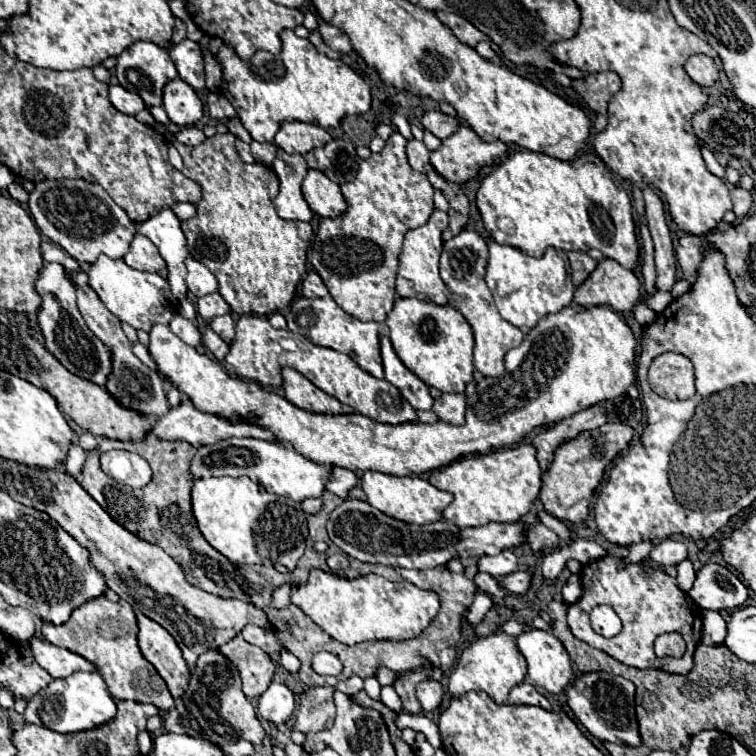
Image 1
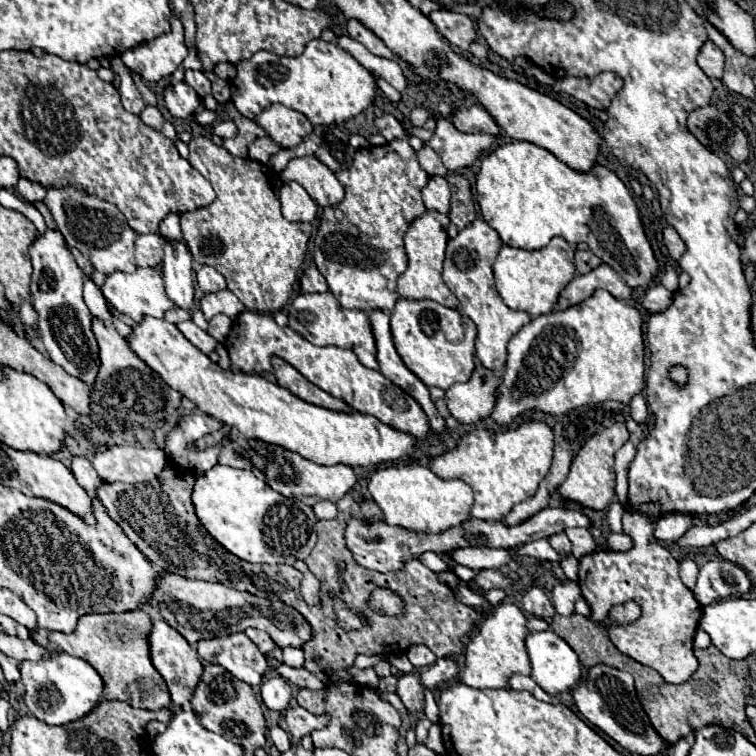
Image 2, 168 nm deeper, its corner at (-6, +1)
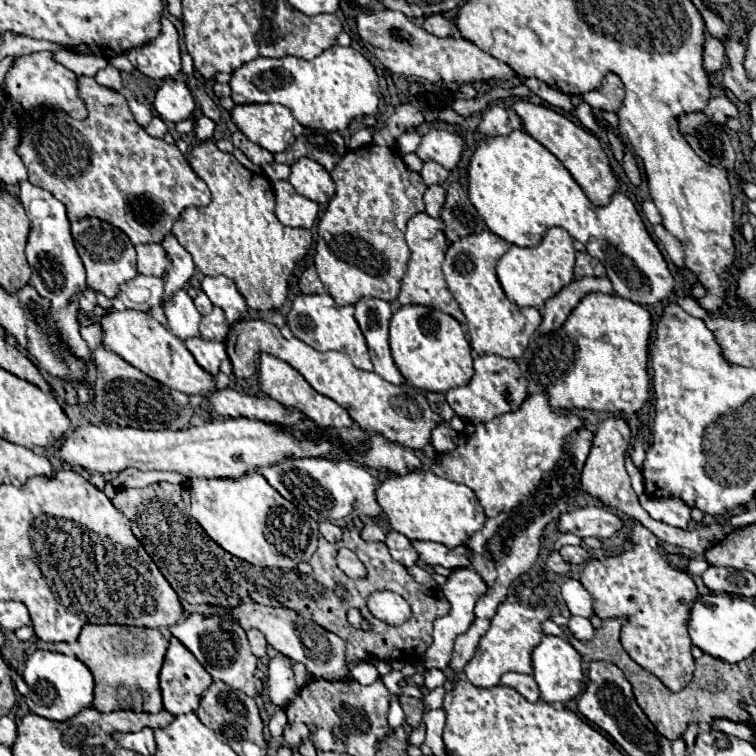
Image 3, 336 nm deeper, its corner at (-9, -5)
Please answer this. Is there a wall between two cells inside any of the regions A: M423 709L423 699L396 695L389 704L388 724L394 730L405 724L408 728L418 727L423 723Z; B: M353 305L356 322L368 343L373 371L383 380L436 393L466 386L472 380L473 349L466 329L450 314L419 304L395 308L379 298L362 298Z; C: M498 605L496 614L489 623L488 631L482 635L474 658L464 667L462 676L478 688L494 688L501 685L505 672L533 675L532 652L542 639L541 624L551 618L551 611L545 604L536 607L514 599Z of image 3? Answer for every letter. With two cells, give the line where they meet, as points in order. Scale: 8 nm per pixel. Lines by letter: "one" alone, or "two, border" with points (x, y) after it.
A: two, border (399, 696), (398, 701), (403, 710), (406, 723)
B: two, border (394, 307), (388, 322), (388, 345), (393, 362), (407, 384)
C: one

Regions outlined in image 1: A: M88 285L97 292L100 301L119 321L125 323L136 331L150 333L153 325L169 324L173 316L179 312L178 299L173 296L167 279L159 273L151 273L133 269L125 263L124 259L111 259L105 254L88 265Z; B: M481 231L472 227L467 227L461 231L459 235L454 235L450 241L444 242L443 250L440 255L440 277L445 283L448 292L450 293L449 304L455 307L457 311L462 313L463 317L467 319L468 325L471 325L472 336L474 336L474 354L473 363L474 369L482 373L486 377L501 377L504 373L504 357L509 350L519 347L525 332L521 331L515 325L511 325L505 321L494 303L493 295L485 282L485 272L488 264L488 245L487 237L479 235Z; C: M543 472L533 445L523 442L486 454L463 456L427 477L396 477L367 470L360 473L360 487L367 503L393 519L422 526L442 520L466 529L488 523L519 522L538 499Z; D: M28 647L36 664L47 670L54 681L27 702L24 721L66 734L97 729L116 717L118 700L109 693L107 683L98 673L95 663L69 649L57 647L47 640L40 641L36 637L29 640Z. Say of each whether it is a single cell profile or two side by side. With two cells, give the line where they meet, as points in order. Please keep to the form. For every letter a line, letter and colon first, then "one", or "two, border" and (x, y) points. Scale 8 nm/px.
A: one
B: one
C: two, border (427, 477), (432, 484), (446, 490), (452, 496), (452, 501), (442, 511), (442, 519)
D: two, border (97, 672), (78, 670), (68, 676), (54, 678)

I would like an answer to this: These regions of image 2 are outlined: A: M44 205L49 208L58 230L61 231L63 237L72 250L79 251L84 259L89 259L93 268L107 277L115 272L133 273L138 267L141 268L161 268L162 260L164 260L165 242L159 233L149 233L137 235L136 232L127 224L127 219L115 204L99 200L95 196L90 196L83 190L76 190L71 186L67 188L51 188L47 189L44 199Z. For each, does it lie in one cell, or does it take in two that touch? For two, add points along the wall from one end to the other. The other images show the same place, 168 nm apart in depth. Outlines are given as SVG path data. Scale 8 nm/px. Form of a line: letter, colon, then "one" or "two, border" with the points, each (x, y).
A: two, border (138, 235), (133, 243), (133, 256), (137, 267)

